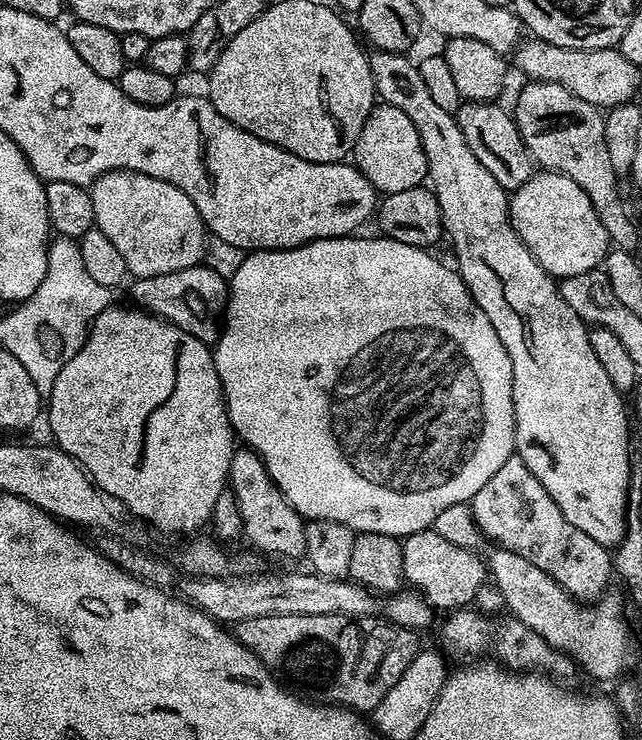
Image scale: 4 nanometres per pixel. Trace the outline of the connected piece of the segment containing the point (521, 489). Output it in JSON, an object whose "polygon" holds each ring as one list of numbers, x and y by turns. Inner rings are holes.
{"polygon":[[513,455,470,502,472,518,493,545,510,550,526,562,538,566,550,578,557,580,581,602,595,602,605,595,608,579,613,579,613,553,602,547,590,534,582,534,578,526,566,522,562,510,546,494,542,482,530,474,526,462]]}

